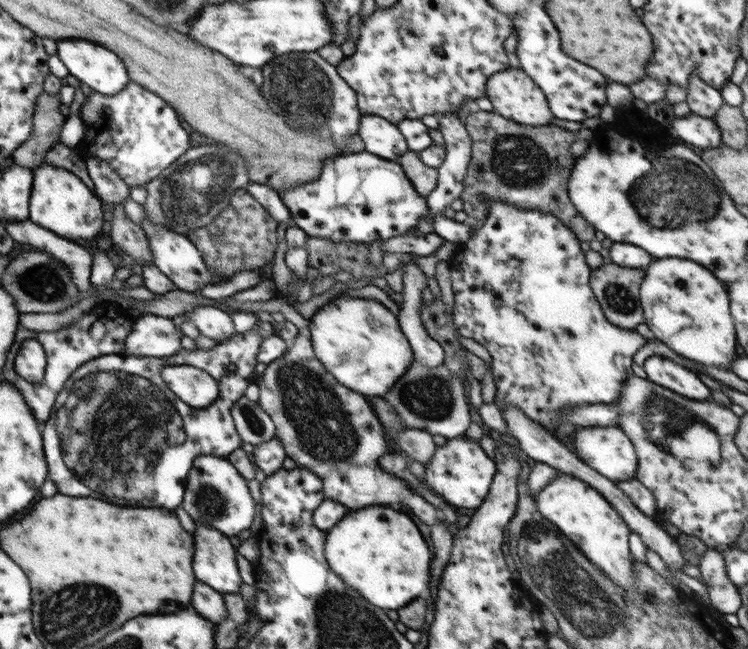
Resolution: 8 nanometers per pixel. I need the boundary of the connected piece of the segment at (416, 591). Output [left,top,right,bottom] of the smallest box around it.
[324,504,430,610]

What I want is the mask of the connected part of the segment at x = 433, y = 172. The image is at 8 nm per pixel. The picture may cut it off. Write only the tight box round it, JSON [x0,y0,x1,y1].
[398,150,438,198]

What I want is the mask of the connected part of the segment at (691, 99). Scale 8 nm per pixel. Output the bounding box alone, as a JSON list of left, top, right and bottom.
[687,71,724,119]

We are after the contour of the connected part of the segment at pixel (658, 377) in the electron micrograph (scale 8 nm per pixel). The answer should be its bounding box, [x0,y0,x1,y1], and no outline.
[643,355,714,401]

